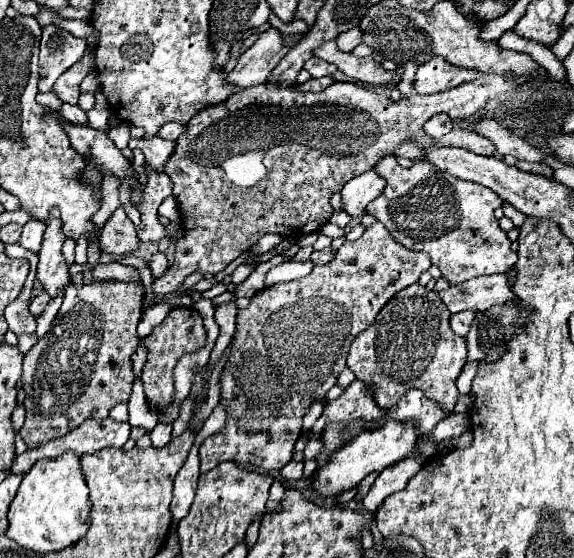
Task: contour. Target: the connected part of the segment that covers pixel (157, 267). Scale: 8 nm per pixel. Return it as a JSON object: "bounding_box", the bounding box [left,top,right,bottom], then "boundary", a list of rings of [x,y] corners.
{"bounding_box":[149,253,167,279],"boundary":[[[155,253],[153,257],[151,257],[151,261],[149,261],[149,269],[151,269],[151,273],[153,273],[153,277],[157,279],[157,277],[163,277],[163,273],[167,271],[167,257],[163,255],[163,253]]]}

